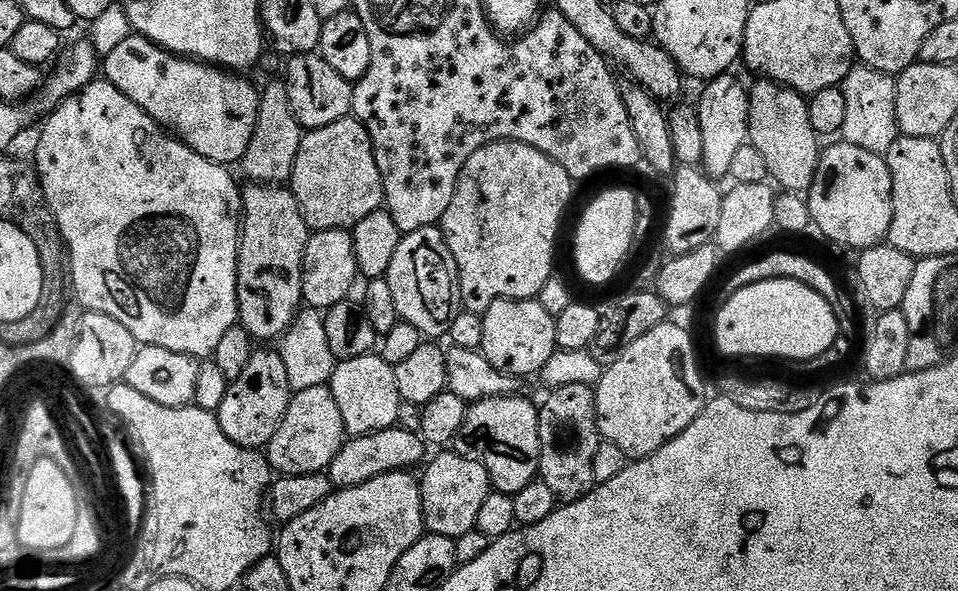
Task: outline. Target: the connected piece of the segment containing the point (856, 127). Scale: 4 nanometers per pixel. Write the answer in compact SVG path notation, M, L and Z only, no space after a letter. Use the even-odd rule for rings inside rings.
M853 66L842 87L846 98L843 143L862 146L862 150L884 156L900 135L900 127L896 125L896 77L873 68Z

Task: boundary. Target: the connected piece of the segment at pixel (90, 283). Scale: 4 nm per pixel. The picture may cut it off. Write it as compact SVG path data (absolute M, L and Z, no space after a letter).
M106 78L91 80L81 92L66 98L43 124L44 129L36 140L34 169L68 250L72 263L71 287L75 299L80 300L87 311L110 314L110 318L122 322L122 326L134 334L137 345L162 346L166 350L197 358L211 357L218 350L218 341L226 335L226 330L237 327L240 318L238 262L242 231L242 188L236 185L235 178L228 173L231 171L210 158L202 158L202 154L169 134L158 122L154 122L154 118L150 118L150 114L146 114L146 110L142 110L142 106L130 102L130 98L126 98L126 94L122 94L122 90L118 90L118 86Z

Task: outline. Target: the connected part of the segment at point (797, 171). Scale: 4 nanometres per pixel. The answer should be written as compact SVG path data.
M763 78L755 82L748 93L748 139L758 146L762 158L766 158L769 177L776 179L783 191L807 193L816 177L822 151L821 137L817 136L814 126L810 126L808 100L785 84Z

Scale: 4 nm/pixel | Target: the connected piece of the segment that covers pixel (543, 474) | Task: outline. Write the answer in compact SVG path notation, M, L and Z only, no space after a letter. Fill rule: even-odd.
M590 385L562 386L547 393L548 401L539 405L540 474L539 479L554 490L557 501L580 500L596 487L594 454L602 439L596 421L596 394Z

